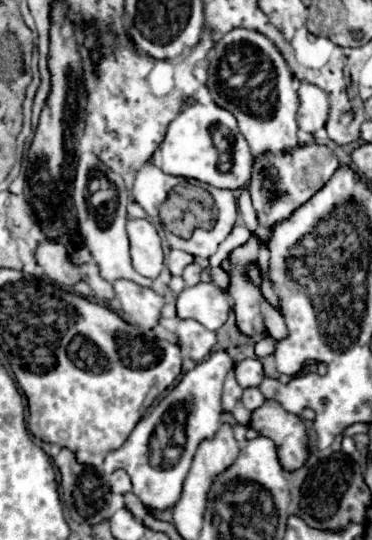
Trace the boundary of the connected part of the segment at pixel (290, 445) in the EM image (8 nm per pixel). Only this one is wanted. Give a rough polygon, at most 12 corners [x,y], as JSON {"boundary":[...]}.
{"boundary":[[269,399],[249,427],[275,443],[285,471],[309,457],[309,433],[299,415]]}

